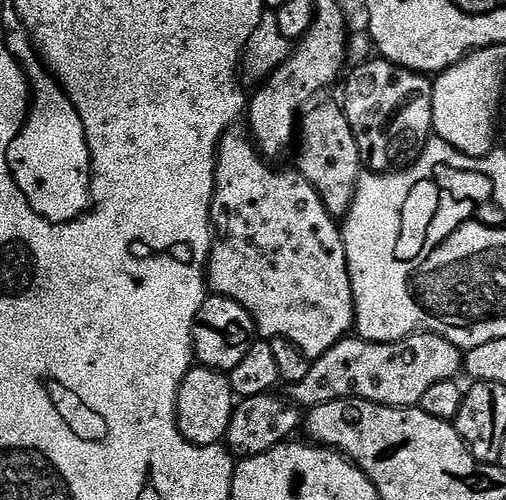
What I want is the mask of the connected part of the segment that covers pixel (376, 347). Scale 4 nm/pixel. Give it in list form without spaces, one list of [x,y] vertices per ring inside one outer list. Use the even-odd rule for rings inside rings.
[[[410,334],[398,342],[365,342],[357,336],[347,336],[339,340],[335,346],[328,348],[324,356],[313,359],[308,368],[308,376],[304,380],[293,383],[293,401],[299,407],[309,408],[331,402],[337,398],[363,398],[381,406],[400,406],[414,408],[421,403],[424,392],[432,388],[432,384],[440,384],[457,379],[463,373],[462,360],[464,354],[457,346],[435,334]]]

